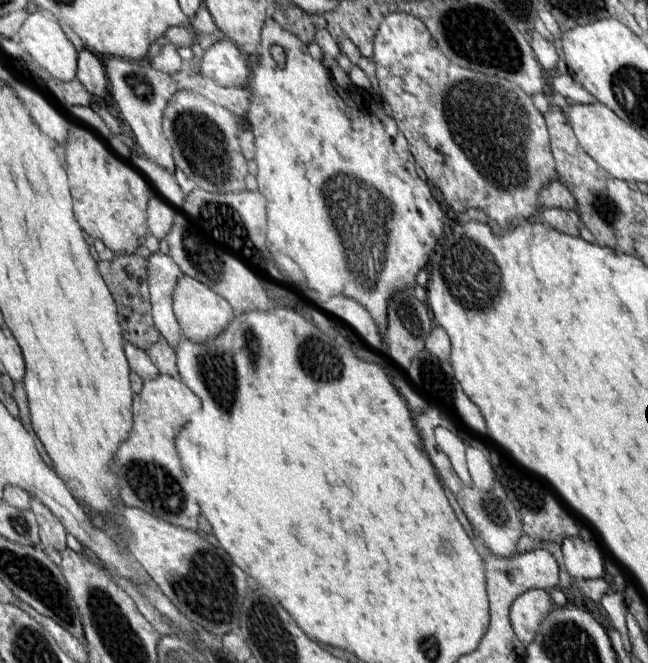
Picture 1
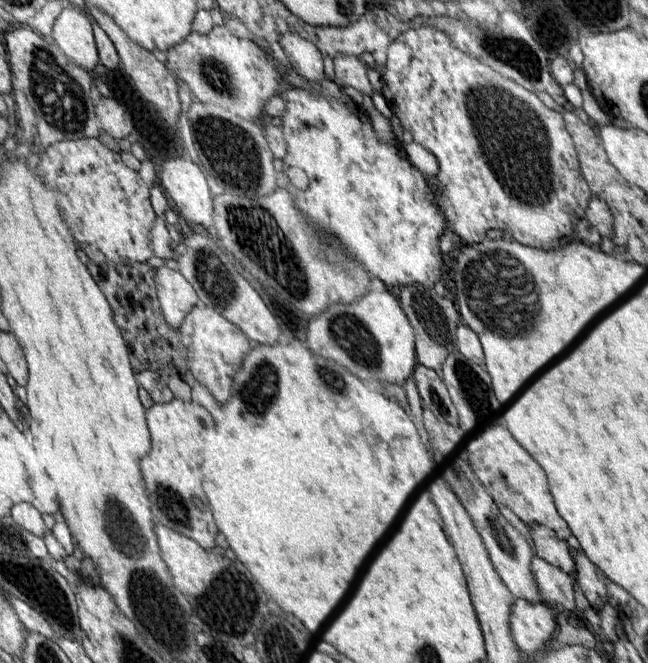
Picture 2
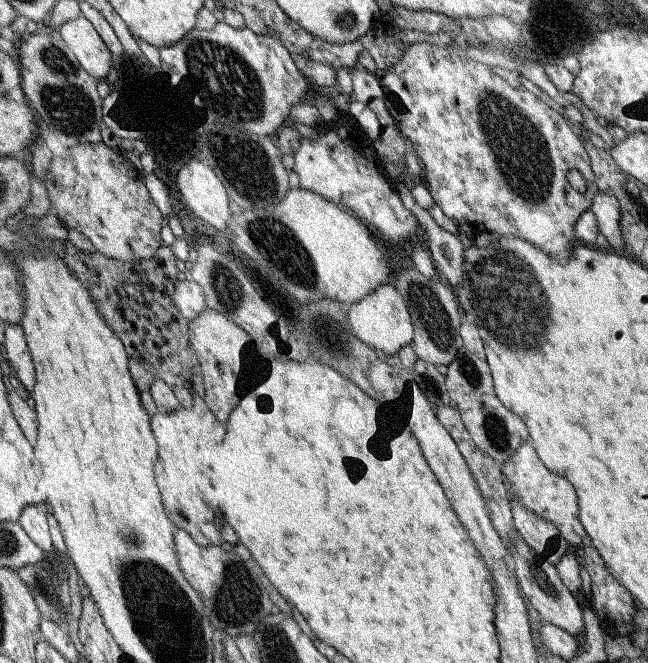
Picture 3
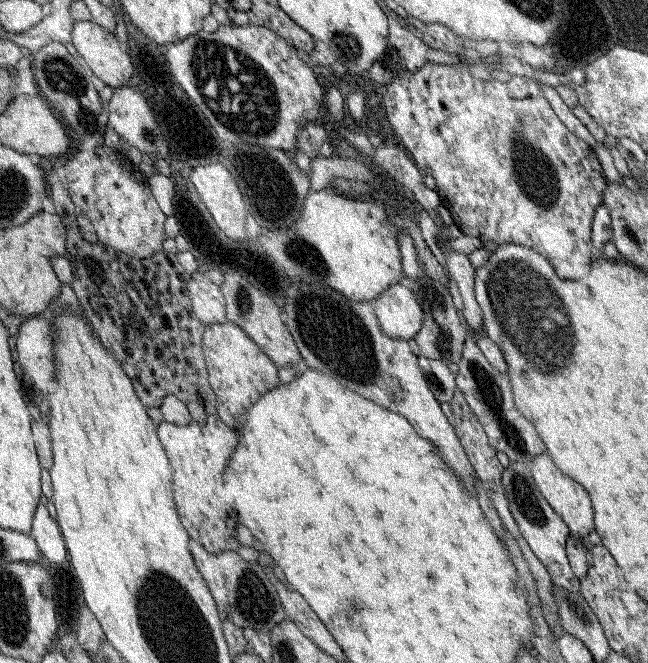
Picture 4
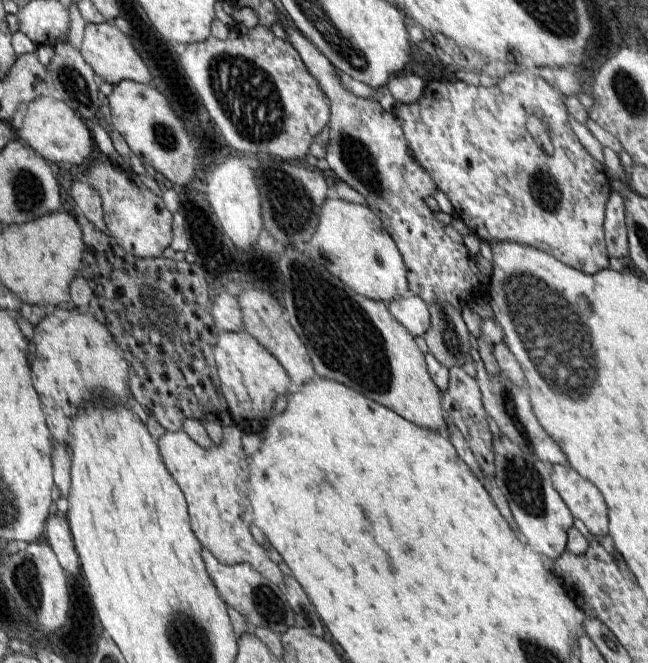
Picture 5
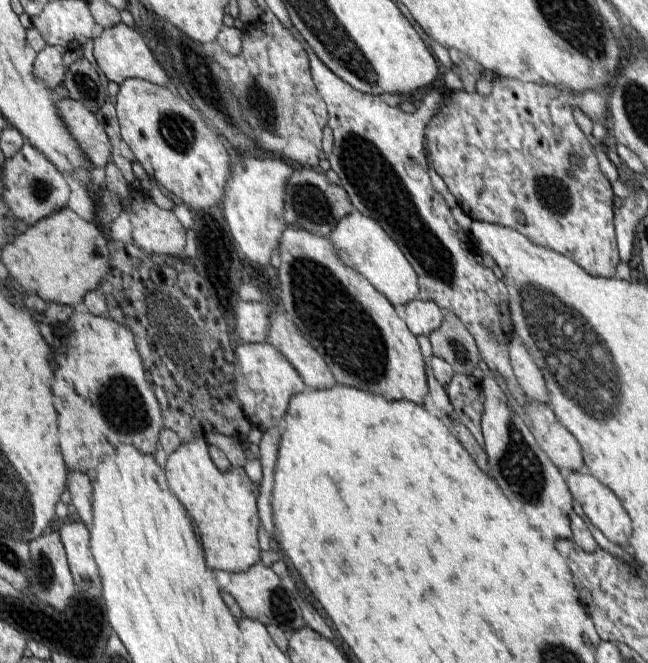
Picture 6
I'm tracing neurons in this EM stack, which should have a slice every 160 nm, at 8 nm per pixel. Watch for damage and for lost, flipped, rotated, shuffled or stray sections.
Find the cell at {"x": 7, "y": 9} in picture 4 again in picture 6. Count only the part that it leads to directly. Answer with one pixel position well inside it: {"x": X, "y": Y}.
{"x": 67, "y": 24}

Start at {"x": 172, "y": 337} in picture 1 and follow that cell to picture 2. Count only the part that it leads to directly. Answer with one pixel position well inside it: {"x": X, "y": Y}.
{"x": 178, "y": 296}

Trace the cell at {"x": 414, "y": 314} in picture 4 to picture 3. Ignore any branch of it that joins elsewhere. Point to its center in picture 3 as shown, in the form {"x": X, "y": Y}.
{"x": 383, "y": 321}

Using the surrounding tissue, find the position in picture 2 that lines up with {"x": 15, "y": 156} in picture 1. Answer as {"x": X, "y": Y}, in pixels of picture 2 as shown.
{"x": 9, "y": 168}

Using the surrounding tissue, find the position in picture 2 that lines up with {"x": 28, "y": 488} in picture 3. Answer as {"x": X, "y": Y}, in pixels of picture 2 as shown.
{"x": 32, "y": 491}

